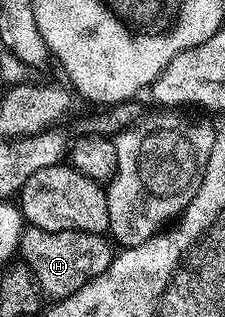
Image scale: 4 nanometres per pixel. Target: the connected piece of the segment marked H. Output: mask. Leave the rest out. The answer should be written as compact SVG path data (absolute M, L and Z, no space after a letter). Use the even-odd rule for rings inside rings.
M27 227L23 231L20 245L21 259L32 270L36 280L40 282L43 297L53 298L55 301L76 294L80 286L104 274L104 270L108 270L115 255L115 245L105 235L96 232L73 232L72 230L53 232Z

